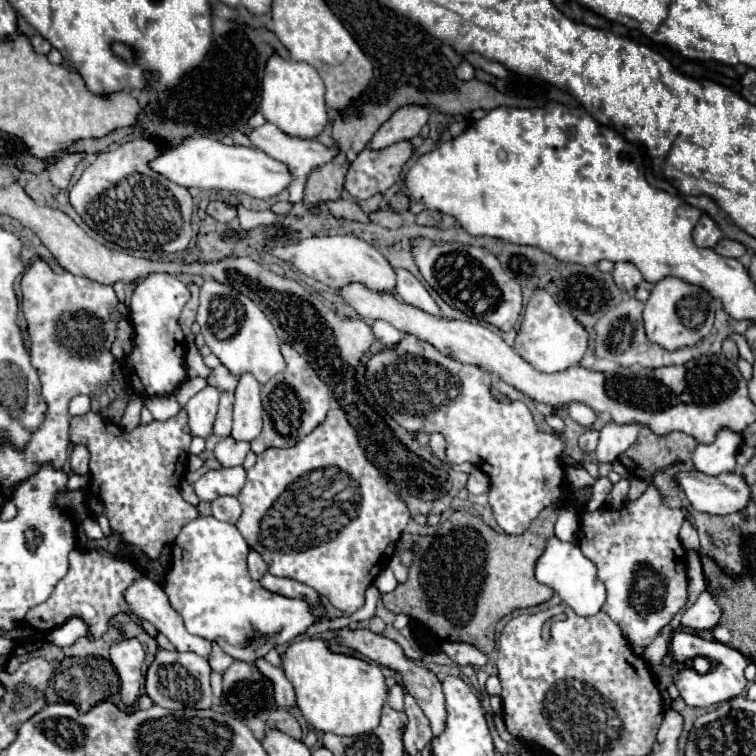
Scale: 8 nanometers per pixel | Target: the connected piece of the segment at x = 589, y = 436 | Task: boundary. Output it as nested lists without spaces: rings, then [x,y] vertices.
[[[586,429],[580,435],[580,447],[584,451],[594,451],[596,449],[596,443],[598,443],[598,431],[596,429]]]

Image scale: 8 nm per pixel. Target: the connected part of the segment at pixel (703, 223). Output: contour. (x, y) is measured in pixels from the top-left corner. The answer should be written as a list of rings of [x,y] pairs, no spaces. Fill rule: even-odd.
[[[702,215],[700,221],[696,223],[696,229],[694,229],[696,245],[700,245],[700,247],[714,247],[720,239],[722,239],[720,227],[714,223],[712,217]]]

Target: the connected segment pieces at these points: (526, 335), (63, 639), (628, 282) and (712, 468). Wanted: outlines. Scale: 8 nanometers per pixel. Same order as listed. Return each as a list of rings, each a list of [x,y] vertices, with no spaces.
[[[536,289],[526,305],[524,321],[520,325],[514,349],[538,371],[542,373],[556,373],[564,371],[566,367],[578,365],[588,349],[588,331],[586,327],[566,309],[562,309],[548,291]]]
[[[78,617],[68,619],[64,625],[56,627],[50,635],[50,641],[58,647],[70,647],[78,637],[84,637],[88,633],[88,627]]]
[[[628,261],[616,263],[612,275],[616,277],[616,285],[620,285],[620,289],[626,289],[626,291],[634,291],[644,281],[644,277],[636,269],[636,265],[632,265]]]
[[[724,427],[718,431],[714,443],[700,443],[694,451],[694,467],[706,475],[720,475],[726,471],[734,471],[736,467],[736,451],[742,445],[742,437],[732,429]]]

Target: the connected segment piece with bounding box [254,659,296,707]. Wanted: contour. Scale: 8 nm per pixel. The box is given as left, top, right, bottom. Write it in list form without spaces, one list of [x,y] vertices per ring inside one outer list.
[[[256,659],[254,665],[258,667],[258,671],[272,681],[274,685],[274,699],[280,707],[288,707],[288,705],[294,705],[296,703],[296,697],[294,697],[294,689],[292,689],[292,683],[286,679],[284,671],[280,667],[274,667],[270,665],[266,659]]]

